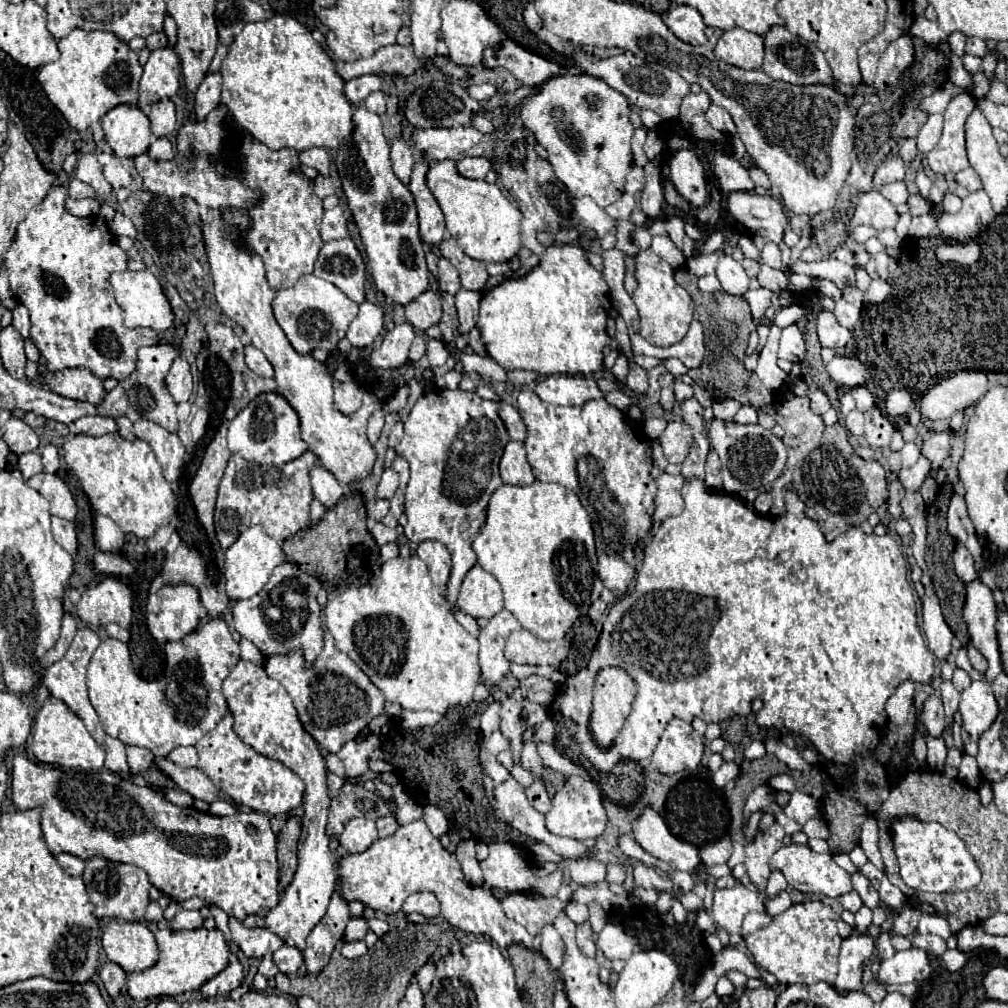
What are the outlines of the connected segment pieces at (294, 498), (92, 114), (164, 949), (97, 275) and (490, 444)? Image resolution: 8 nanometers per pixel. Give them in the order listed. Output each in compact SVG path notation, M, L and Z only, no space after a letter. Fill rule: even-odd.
M304 452L300 458L284 466L260 466L244 462L244 458L240 456L230 456L220 480L214 516L216 534L222 548L226 550L238 538L238 532L242 532L242 528L254 524L262 524L266 532L276 540L288 540L300 528L304 528L308 520L308 504L312 500L308 470L314 466L314 462L316 458L310 452Z
M74 28L66 38L58 40L60 58L40 68L38 80L46 98L68 120L72 129L82 132L118 104L136 104L138 80L142 68L136 54L108 32L84 32Z
M162 928L154 932L154 940L158 946L156 964L146 970L130 972L126 978L126 992L136 1002L150 1000L154 996L178 996L190 990L198 990L228 964L228 948L220 930L198 928L190 932L176 932Z
M56 186L44 202L34 206L18 224L16 240L4 254L4 264L10 274L10 290L30 312L30 340L36 344L50 372L84 366L100 380L124 380L136 366L138 348L158 344L158 332L150 328L130 330L122 326L122 312L112 298L108 278L112 272L126 270L126 254L102 218L76 218L64 210L64 200L66 188Z
M432 388L414 404L412 412L406 416L404 436L394 448L396 456L406 460L410 466L410 480L404 488L404 514L408 518L408 526L404 528L404 534L412 544L420 544L428 540L440 542L450 554L452 568L450 568L450 578L448 578L444 596L454 612L458 612L456 594L460 590L460 584L466 572L476 564L476 554L470 548L472 536L484 524L488 500L494 494L494 490L500 486L498 456L502 454L506 442L508 442L508 436L506 436L504 424L498 418L496 402L482 400L474 392L464 392L460 388L458 390Z

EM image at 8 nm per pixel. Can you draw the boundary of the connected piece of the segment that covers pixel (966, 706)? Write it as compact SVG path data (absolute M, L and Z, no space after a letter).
M986 680L972 682L970 688L960 692L960 706L958 712L962 716L964 730L978 738L984 730L990 728L994 716L996 716L996 700L990 690L990 684Z

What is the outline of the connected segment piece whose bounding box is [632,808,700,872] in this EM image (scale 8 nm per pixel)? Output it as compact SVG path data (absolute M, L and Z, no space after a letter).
M650 808L642 812L640 818L632 824L632 838L638 846L642 846L654 858L666 862L672 870L690 872L698 866L696 848L688 842L678 840L664 824L660 814Z

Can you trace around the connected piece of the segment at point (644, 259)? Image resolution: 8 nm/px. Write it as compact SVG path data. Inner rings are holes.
M644 250L640 254L634 256L634 278L636 278L636 288L630 294L636 310L638 310L638 320L640 320L640 328L638 334L660 348L668 348L678 344L686 330L688 324L692 322L692 312L694 312L694 304L692 298L688 296L688 292L684 288L680 288L674 282L674 272L672 268L660 260L652 250Z

